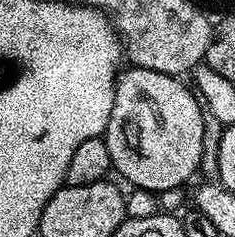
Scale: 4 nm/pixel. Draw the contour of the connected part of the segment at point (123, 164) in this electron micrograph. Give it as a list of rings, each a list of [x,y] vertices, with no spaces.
[[[127,66],[120,71],[115,78],[115,97],[113,98],[113,110],[109,114],[109,122],[107,123],[107,131],[105,139],[109,146],[109,158],[111,159],[111,167],[117,173],[120,172],[125,179],[131,184],[136,184],[139,188],[144,188],[147,192],[159,192],[165,194],[170,188],[183,188],[186,180],[194,174],[199,168],[199,163],[203,160],[203,139],[207,136],[207,128],[203,125],[205,121],[205,109],[196,93],[190,87],[183,85],[184,81],[178,76],[170,76],[169,74],[161,74],[157,70],[149,70],[148,68],[137,68]]]

